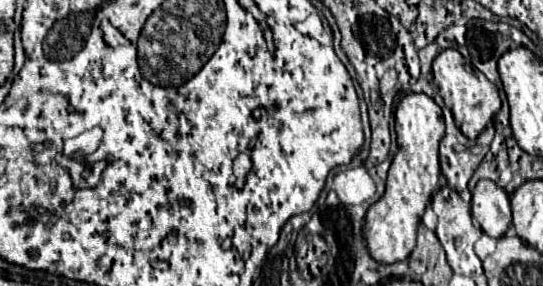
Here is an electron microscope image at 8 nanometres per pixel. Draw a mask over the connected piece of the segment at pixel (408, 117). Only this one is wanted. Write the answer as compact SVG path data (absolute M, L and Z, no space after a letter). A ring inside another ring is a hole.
M406 94L396 108L396 142L398 152L386 178L384 196L372 204L364 218L364 238L370 256L380 264L406 260L416 246L416 230L424 208L428 206L440 178L438 144L444 136L444 120L440 106L426 94Z

